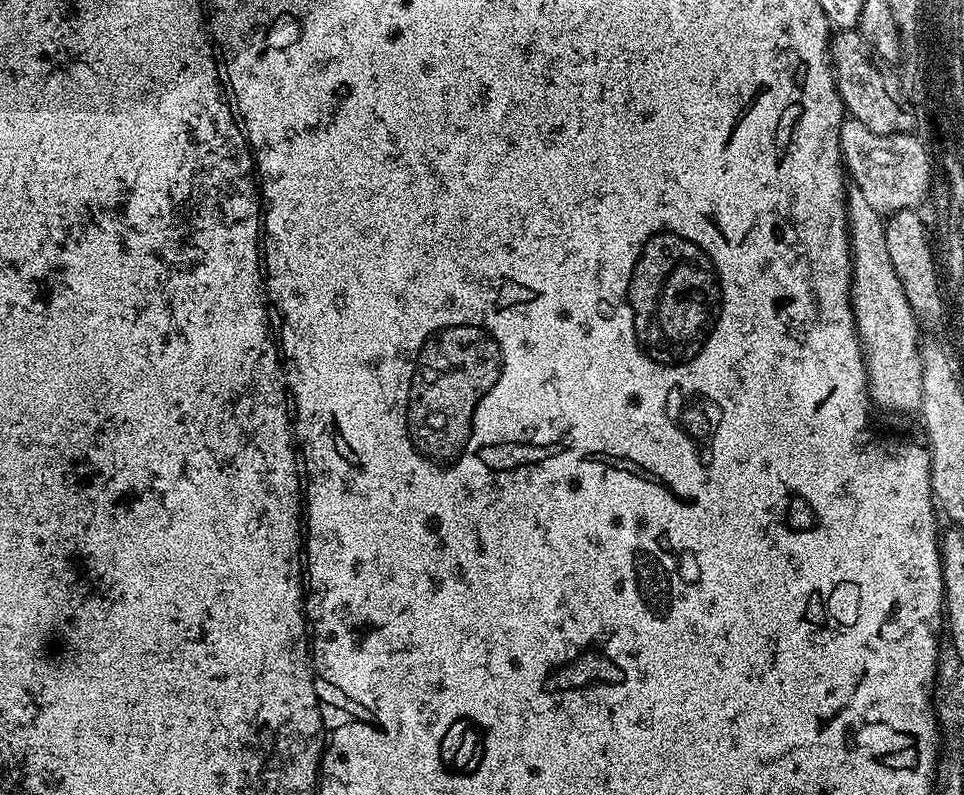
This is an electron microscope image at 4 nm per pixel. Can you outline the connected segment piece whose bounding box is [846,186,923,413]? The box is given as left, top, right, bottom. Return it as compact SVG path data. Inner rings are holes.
M854 186L846 192L848 206L848 235L852 242L852 313L856 319L856 334L864 353L864 366L867 369L867 392L871 403L888 412L912 412L920 407L920 383L922 382L923 362L921 360L922 341L916 329L918 317L912 311L906 298L906 290L890 262L886 251L885 217L875 212L862 198L862 190Z

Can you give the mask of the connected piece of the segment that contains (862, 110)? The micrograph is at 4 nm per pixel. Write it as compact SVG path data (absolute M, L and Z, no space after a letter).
M837 31L831 37L830 51L834 61L836 89L840 101L844 103L844 111L851 119L862 122L866 130L883 136L895 132L911 133L915 129L912 127L918 122L918 116L913 105L908 105L908 96L896 77L897 69L891 63L881 60L875 48L860 37L859 31Z

